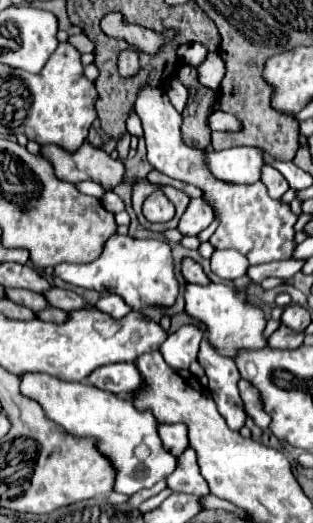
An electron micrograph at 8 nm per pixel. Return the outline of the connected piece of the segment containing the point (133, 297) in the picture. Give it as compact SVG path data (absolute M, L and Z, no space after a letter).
M115 234L105 244L103 254L89 264L57 264L55 276L61 280L99 292L117 292L133 310L141 310L147 304L171 306L177 298L179 284L173 272L171 248L163 240L135 240L131 236Z

